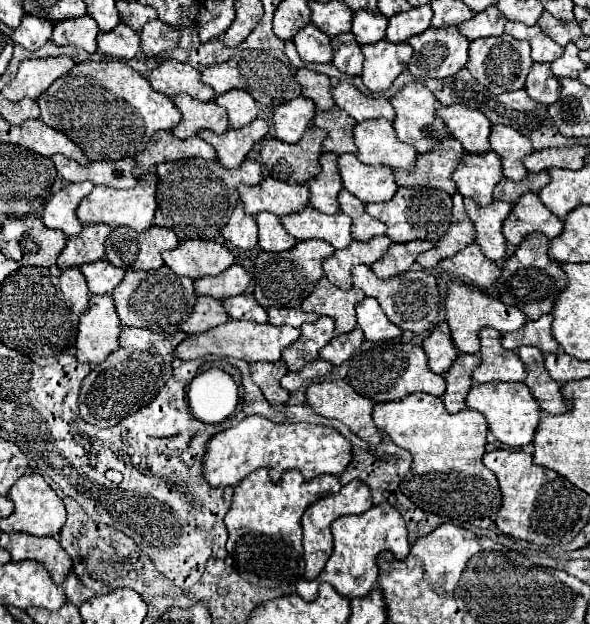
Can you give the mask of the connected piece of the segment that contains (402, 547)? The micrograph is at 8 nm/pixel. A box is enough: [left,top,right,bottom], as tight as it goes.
[296,503,410,601]

